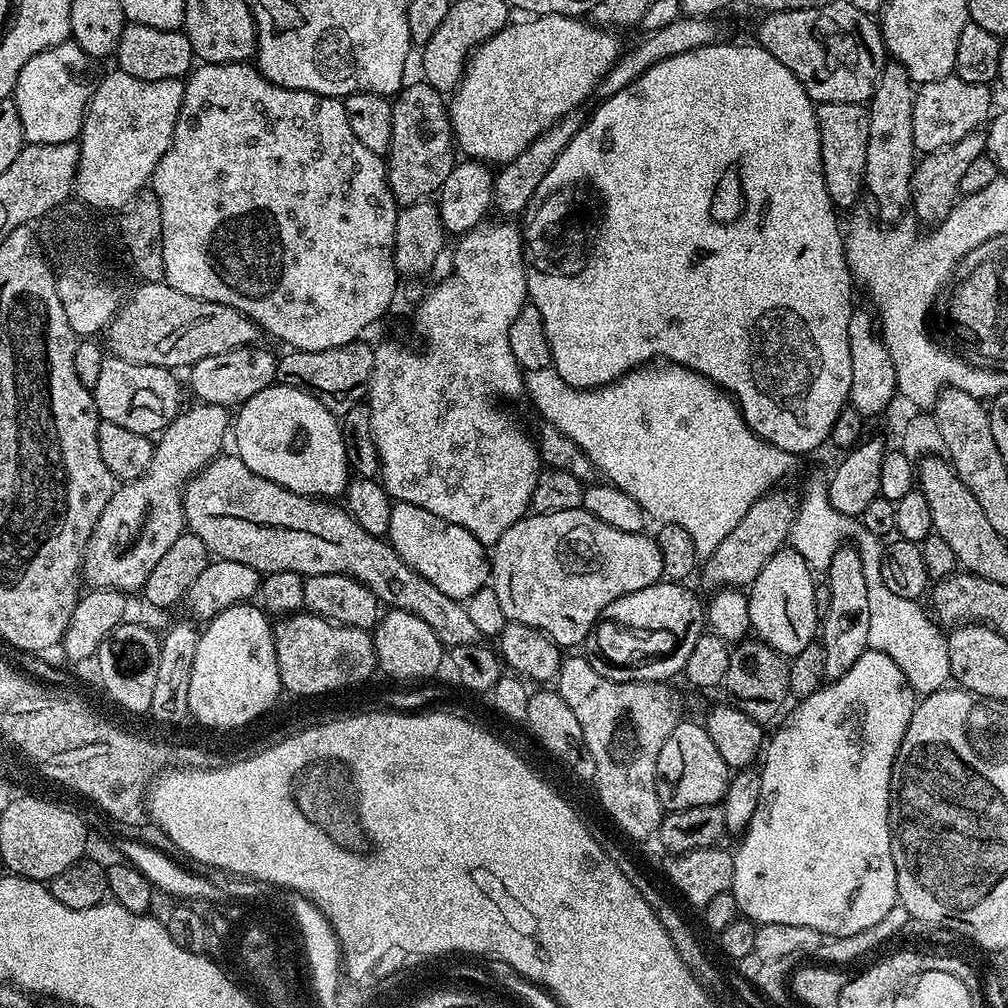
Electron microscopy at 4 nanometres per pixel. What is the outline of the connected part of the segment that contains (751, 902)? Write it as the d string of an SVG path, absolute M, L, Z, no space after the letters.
M866 651L860 655L858 662L842 674L840 680L831 681L827 687L821 686L814 694L803 697L792 712L792 717L785 722L784 728L771 733L762 752L762 798L758 798L758 810L750 818L750 826L739 837L740 845L732 852L732 886L731 892L738 902L741 913L757 925L771 924L781 929L790 926L818 930L825 938L844 937L858 934L875 923L881 922L892 907L898 903L896 894L896 867L892 857L892 825L888 819L888 810L892 802L892 767L902 738L910 726L910 718L918 703L917 693L913 692L902 670L886 654Z

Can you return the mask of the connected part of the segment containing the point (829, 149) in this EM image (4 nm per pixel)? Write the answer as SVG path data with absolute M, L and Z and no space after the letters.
M830 102L816 109L818 130L822 142L822 174L826 190L837 209L852 208L862 196L866 170L866 138L870 138L868 110L865 105L850 102Z

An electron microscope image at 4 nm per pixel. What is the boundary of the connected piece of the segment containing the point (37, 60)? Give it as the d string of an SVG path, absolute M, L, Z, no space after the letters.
M65 42L54 46L50 50L42 50L42 54L34 54L34 58L30 58L30 62L26 62L26 66L22 66L22 74L18 74L18 82L16 83L16 91L14 99L18 106L18 118L22 118L22 130L24 131L24 138L30 144L70 144L79 137L80 128L84 125L84 115L88 113L88 103L92 101L92 94L94 91L94 79L92 80L92 64L94 64L93 57L87 56L78 47L75 42Z

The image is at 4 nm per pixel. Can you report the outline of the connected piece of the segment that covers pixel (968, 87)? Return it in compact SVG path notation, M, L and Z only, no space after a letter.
M954 74L938 82L919 85L915 89L912 111L912 133L917 153L937 152L966 138L966 134L983 129L994 112L992 90L987 84L962 82L962 78Z

